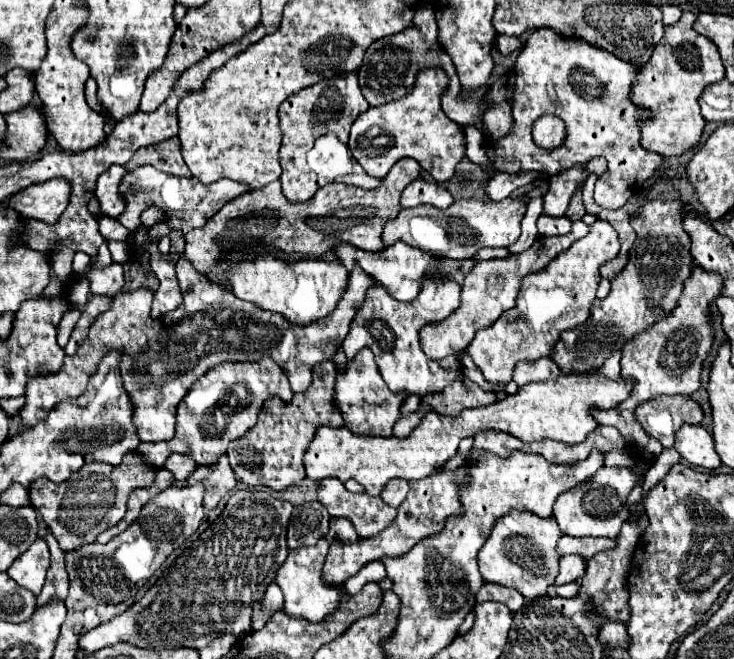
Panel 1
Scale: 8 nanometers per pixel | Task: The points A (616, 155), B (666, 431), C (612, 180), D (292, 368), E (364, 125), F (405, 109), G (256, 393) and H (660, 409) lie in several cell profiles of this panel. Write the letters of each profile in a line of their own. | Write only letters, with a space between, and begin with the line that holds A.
A C
B H
D
E F
G

